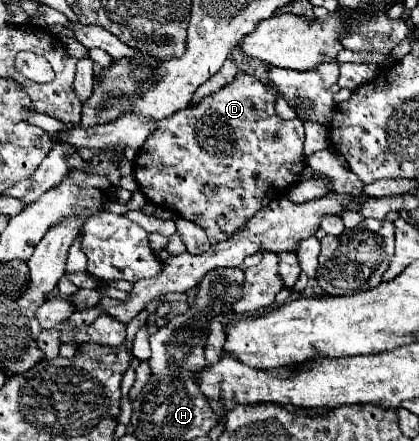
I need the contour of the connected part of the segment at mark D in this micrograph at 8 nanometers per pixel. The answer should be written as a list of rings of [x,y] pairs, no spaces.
[[[237,73],[235,81],[205,97],[197,107],[187,107],[157,123],[157,131],[147,137],[133,163],[141,193],[155,205],[171,209],[179,217],[205,229],[215,245],[233,235],[245,219],[251,219],[269,201],[287,195],[305,167],[305,130],[301,121],[283,121],[275,111],[277,91],[257,79]]]

